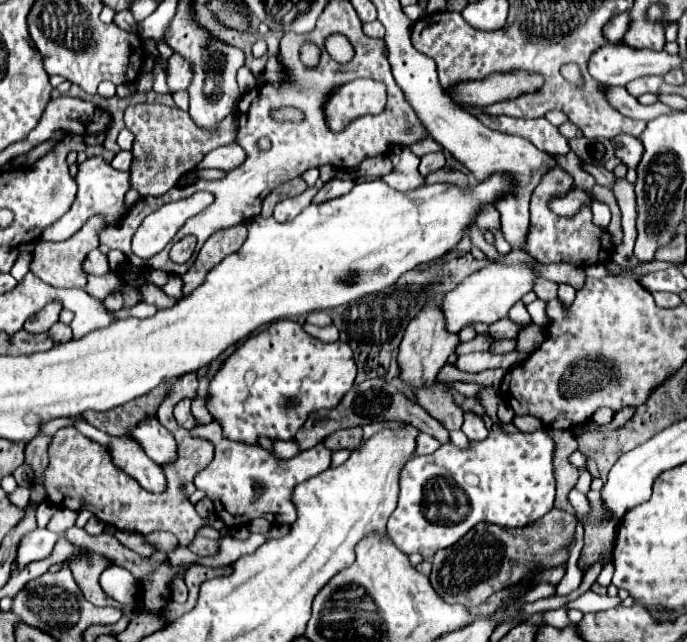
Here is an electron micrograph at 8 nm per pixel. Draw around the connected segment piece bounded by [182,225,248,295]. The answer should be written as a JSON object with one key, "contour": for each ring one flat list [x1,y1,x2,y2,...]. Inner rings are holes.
{"contour":[[244,225,240,227,228,227,224,231,218,231,216,235,212,235,204,247,200,249,198,257,194,259,192,267,182,275,184,281,184,295,192,293,192,289,196,289,200,283,204,283,206,273,224,257,228,257,230,253,236,253,244,239,246,239,248,231]]}

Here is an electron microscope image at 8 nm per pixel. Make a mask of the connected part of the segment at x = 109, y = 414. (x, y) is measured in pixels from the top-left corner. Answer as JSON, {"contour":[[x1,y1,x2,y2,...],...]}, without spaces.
{"contour":[[164,383,164,385,156,387,156,391,142,395,140,399,134,399,132,403,126,403,124,407,114,407,104,413,86,411,84,419,108,435,128,435,128,427,132,427,138,421,142,421,144,417,156,413,168,387,170,387,170,383]]}

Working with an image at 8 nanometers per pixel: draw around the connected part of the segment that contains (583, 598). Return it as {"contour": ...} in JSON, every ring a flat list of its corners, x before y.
{"contour":[[589,590,585,594,578,597,576,600,569,602,567,604,567,608,578,609,586,614,615,608,619,606,621,602,622,600,619,598,619,596,602,596,594,593,592,590]]}

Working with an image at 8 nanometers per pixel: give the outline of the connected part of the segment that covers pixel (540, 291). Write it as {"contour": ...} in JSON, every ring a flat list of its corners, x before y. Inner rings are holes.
{"contour":[[538,279,536,285,534,285,534,291,536,291,538,299,552,301,556,297,556,293,558,293,558,283,548,281,548,279]]}

